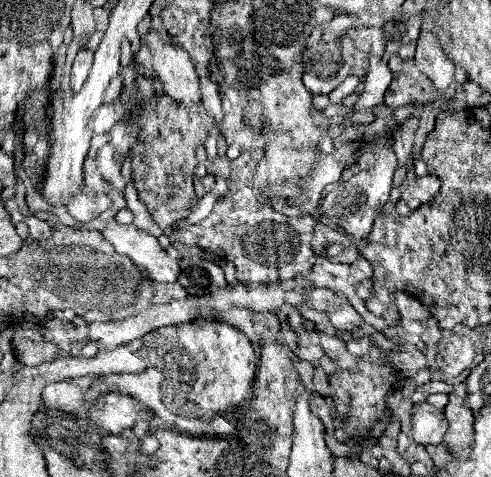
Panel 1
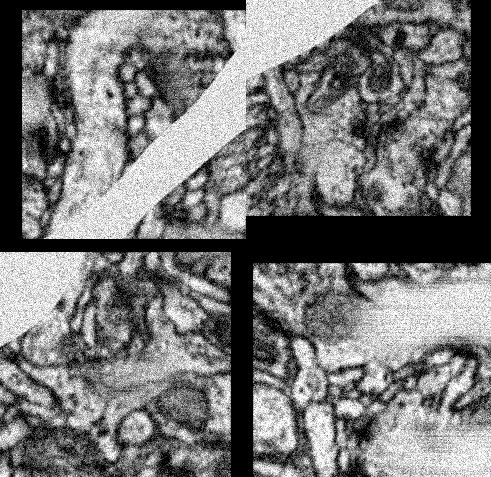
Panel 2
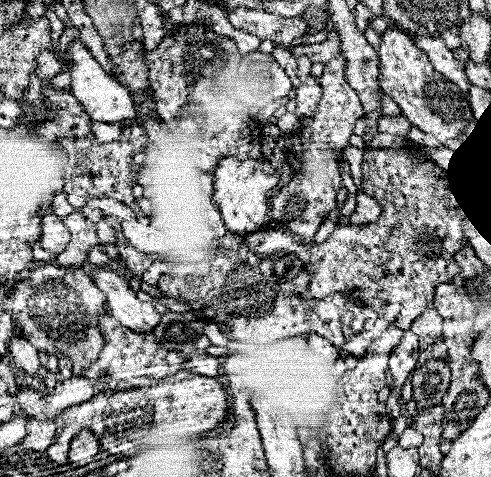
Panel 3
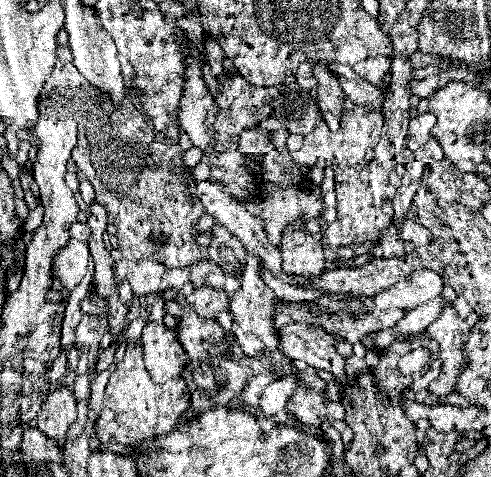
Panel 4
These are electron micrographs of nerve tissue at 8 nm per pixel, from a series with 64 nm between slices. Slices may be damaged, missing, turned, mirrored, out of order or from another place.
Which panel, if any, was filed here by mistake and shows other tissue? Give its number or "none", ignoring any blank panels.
none

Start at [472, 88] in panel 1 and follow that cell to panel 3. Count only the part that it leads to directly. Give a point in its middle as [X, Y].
[397, 127]

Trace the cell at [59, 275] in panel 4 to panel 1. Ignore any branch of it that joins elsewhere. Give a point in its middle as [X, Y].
[86, 207]

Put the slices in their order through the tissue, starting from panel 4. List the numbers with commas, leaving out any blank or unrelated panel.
4, 2, 3, 1

